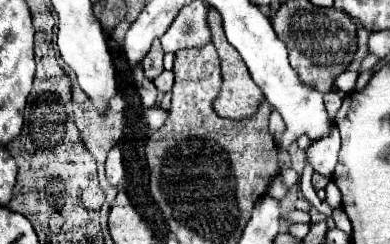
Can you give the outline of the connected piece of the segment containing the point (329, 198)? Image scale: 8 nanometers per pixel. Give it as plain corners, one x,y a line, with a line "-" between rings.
330,181
328,187
326,187
326,203
328,203
332,209
340,205
340,189
336,187
334,181

